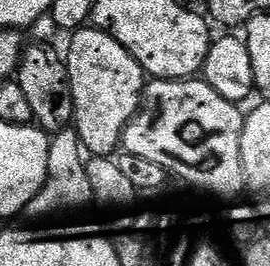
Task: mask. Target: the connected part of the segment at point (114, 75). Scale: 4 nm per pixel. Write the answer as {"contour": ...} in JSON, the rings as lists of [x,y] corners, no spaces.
{"contour":[[[86,25],[72,32],[67,50],[67,62],[69,64],[69,80],[71,81],[71,93],[73,94],[73,123],[77,132],[77,138],[84,150],[93,157],[109,157],[113,150],[121,147],[121,135],[125,127],[131,121],[141,107],[141,95],[145,92],[147,76],[145,70],[119,45],[115,37],[111,37],[106,31]]]}

